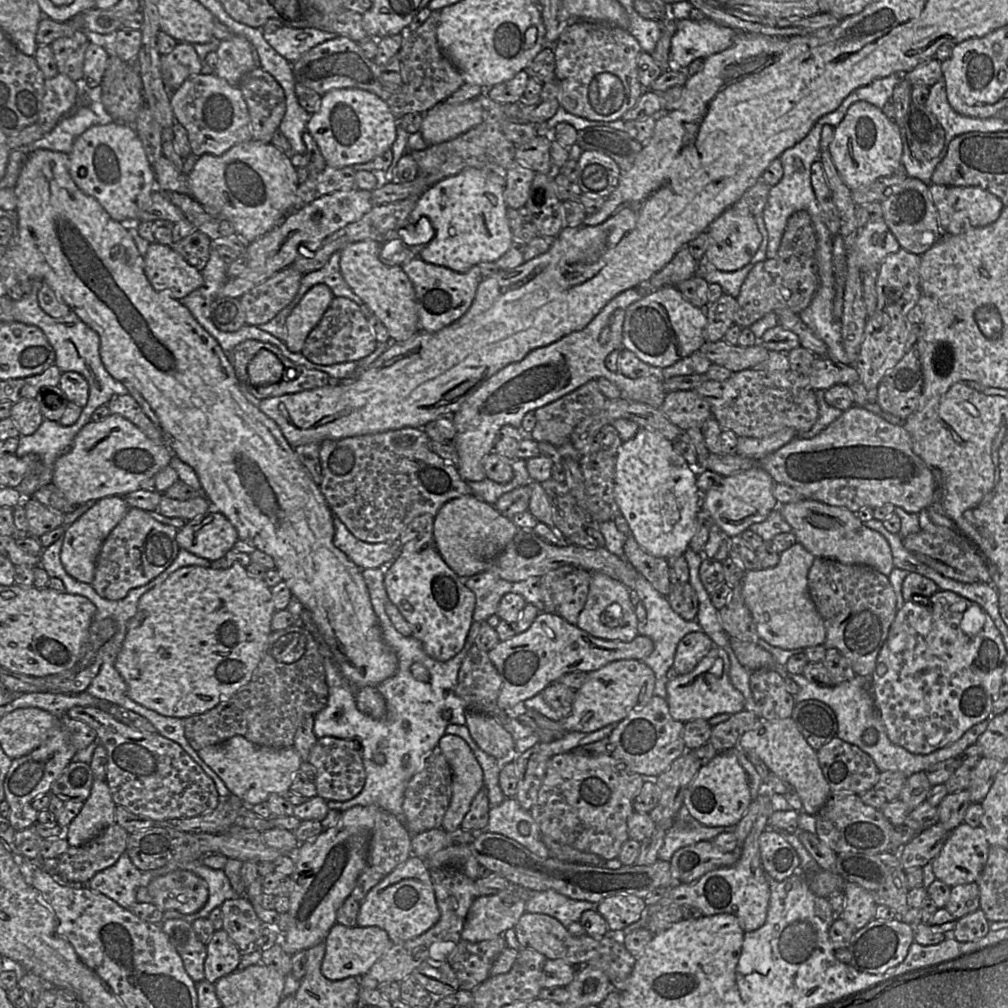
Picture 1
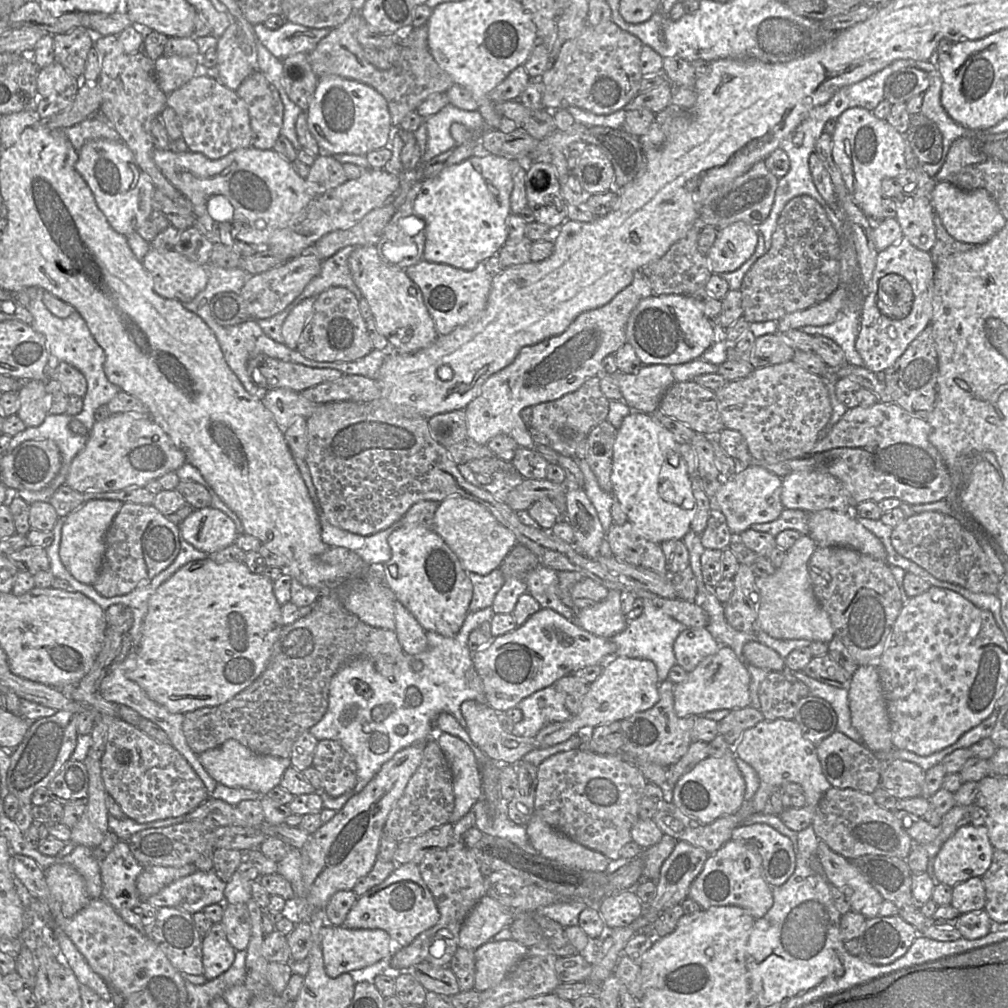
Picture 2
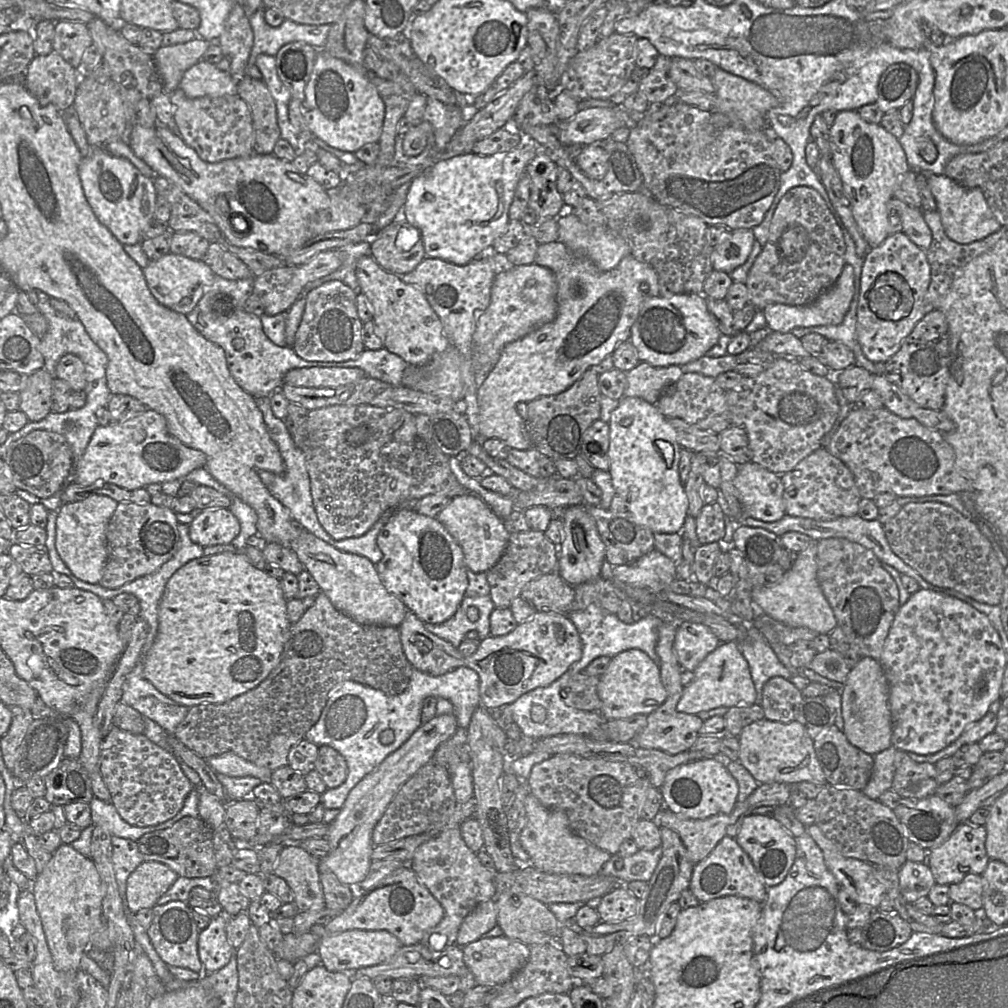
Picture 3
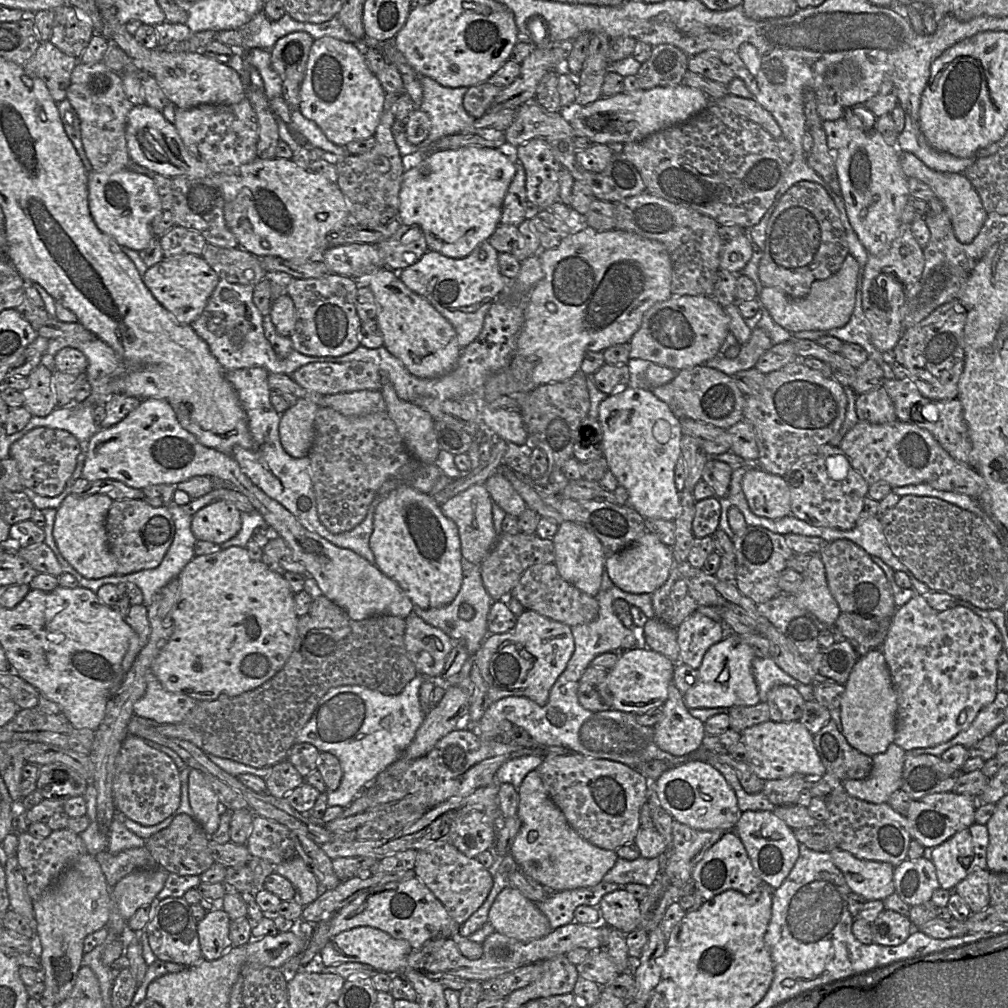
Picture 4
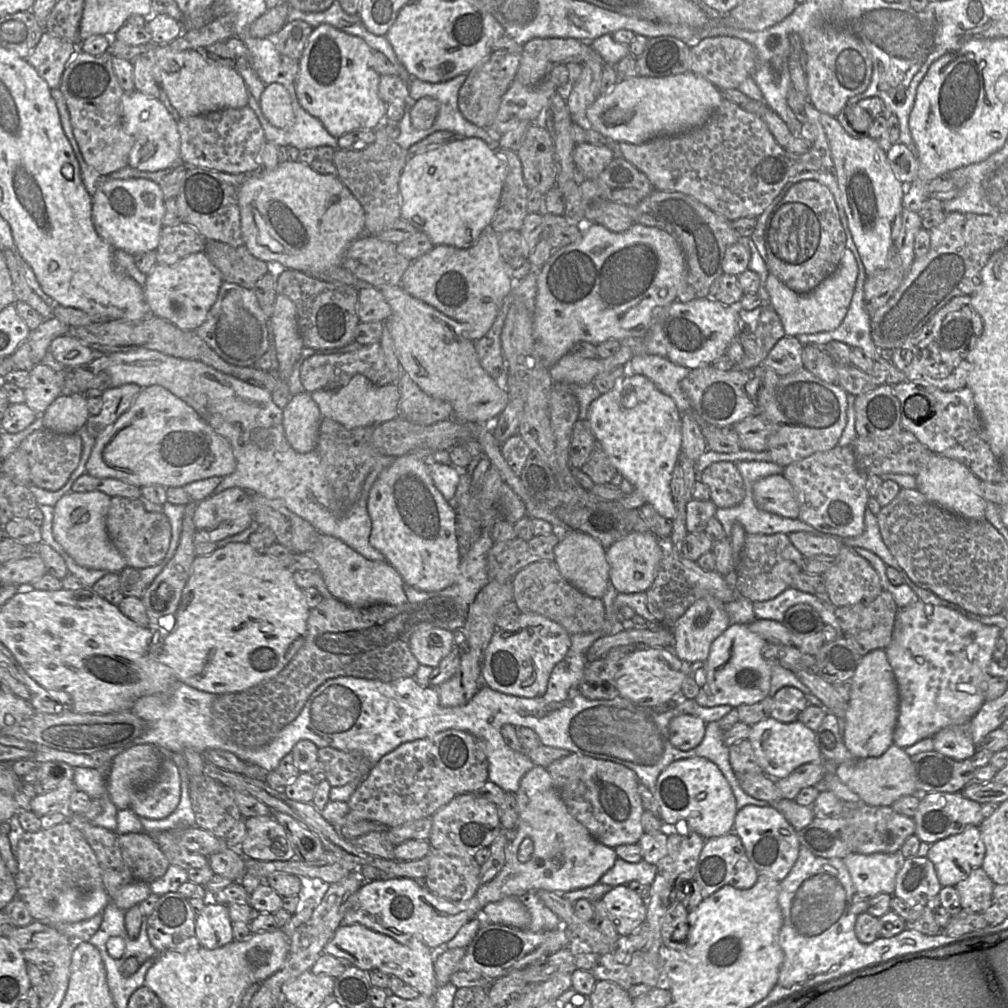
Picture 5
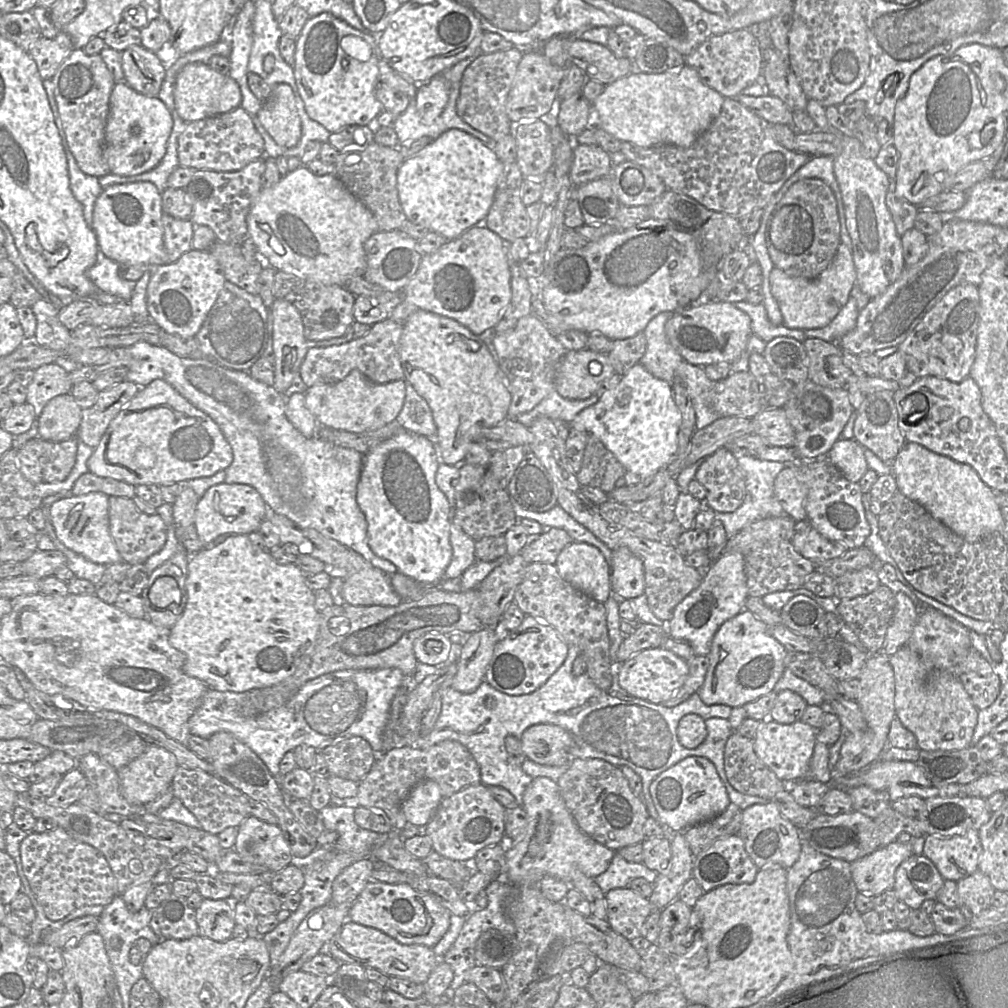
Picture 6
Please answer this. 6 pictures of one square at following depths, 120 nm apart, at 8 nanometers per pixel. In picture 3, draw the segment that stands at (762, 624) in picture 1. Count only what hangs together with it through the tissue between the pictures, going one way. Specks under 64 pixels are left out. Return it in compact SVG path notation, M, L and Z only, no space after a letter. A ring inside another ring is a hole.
M812 540L806 549L797 554L793 566L785 571L779 581L753 588L752 599L763 613L787 626L804 627L829 635L837 626L837 620L817 579L817 550L818 541Z

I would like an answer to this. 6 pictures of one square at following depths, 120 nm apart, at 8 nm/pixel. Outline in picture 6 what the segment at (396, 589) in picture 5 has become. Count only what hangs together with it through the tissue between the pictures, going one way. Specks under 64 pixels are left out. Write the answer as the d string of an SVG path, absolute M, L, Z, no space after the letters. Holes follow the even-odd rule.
M366 561L359 571L344 578L342 597L354 606L398 606L402 598L393 589L389 575Z

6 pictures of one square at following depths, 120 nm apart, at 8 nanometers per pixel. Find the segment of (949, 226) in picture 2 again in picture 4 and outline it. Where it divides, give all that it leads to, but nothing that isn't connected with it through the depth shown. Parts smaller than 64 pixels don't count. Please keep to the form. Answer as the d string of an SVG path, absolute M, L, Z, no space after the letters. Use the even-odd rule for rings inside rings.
M899 151L899 160L902 171L907 178L915 178L927 184L935 193L948 214L955 237L962 244L969 244L980 232L986 218L987 212L983 208L981 199L969 182L960 173L937 172L928 168L918 157L909 152Z

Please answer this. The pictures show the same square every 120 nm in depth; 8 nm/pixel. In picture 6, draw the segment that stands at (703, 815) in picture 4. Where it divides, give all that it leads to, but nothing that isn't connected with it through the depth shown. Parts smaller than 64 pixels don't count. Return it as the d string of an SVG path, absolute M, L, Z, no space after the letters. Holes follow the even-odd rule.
M688 756L661 772L651 782L650 794L660 821L676 832L684 832L692 825L715 818L731 803L715 765L700 756Z

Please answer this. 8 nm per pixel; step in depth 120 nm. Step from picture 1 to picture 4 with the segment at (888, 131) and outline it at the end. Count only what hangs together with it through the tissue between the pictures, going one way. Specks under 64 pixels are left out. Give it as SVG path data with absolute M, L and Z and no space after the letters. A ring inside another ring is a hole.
M843 117L835 121L823 121L822 127L826 132L828 147L834 159L840 195L850 224L868 254L882 256L889 250L892 241L898 235L903 209L910 201L908 178L900 165L898 147L888 145L882 135L875 130L862 131L851 127Z

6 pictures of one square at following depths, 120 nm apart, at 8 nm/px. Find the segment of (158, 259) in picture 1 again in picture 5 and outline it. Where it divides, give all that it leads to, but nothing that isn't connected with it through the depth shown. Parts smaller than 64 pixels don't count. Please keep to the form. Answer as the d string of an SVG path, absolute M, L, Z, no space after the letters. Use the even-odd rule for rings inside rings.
M204 252L192 253L173 265L156 264L147 274L144 296L149 312L183 331L195 331L206 319L223 282L220 270Z

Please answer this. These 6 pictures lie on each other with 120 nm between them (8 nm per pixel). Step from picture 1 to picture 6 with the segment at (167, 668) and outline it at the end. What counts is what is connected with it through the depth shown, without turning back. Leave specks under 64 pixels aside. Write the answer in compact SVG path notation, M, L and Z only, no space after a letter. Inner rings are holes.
M230 535L218 545L207 545L191 555L188 562L188 575L185 582L187 600L177 622L170 628L169 643L186 656L183 671L190 677L203 681L216 691L245 692L252 689L266 688L290 677L303 659L308 656L316 643L319 632L320 616L315 609L315 595L306 584L306 574L295 564L278 564L268 550L259 550L248 539L247 535Z

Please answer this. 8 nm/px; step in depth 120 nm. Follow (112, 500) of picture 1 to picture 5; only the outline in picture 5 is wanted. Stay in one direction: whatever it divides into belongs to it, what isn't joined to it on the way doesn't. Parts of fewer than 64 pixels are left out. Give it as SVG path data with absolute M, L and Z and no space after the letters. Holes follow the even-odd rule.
M101 491L69 492L54 506L52 532L54 539L80 566L107 572L121 572L127 563L111 542L106 531L106 516L110 499Z

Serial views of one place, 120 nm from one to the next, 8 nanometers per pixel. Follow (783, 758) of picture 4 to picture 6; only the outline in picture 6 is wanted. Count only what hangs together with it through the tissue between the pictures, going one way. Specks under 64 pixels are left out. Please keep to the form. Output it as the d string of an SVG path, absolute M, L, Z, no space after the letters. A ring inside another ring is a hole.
M771 719L763 720L753 739L754 750L760 760L786 784L807 780L810 761L817 741L817 730L799 720L791 724L781 724Z

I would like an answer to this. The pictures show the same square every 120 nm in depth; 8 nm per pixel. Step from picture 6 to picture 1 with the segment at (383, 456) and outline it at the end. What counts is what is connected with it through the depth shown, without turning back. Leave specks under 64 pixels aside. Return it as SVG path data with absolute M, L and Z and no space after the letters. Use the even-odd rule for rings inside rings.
M434 545L418 552L401 547L397 557L385 567L384 585L389 600L411 625L412 637L422 643L428 656L444 662L462 650L474 621L476 597L446 564Z

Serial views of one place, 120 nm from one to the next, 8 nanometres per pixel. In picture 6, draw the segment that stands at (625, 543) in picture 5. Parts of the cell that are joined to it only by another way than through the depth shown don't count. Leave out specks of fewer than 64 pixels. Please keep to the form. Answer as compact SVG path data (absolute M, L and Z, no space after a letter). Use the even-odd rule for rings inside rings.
M625 546L613 550L610 581L618 598L630 600L642 595L645 590L643 561Z

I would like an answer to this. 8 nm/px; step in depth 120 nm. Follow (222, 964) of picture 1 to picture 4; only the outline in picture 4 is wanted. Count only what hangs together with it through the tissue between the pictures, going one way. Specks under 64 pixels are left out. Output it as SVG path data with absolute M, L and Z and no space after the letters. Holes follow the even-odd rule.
M217 905L197 923L197 933L203 959L217 960L233 946L229 936L231 921L228 914Z

